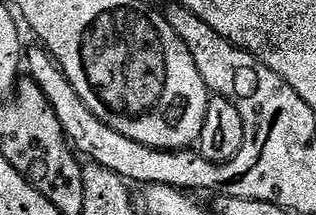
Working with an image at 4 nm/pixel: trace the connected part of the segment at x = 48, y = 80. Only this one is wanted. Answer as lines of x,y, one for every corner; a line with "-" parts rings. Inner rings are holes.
33,44
30,50
28,47
24,51
23,66
27,74
29,70
28,77
39,88
39,92
47,96
47,104
51,104
72,149
78,155
86,154
84,157
88,161
117,173
127,183
141,182
142,187
163,184
186,192
197,192
193,190
205,192
210,191
213,182
217,182
217,174
225,178
225,170
213,170
216,163
201,157
196,149
160,150
154,146
130,140
129,137
123,136
123,132
115,132
115,128
103,124
103,120
99,120
99,116
95,116
95,112
91,112
91,108
87,108
83,100
79,100
79,92
71,88
71,80
67,80
67,76
57,65
53,55
40,45

